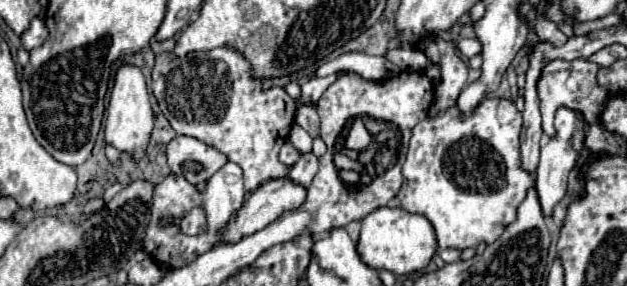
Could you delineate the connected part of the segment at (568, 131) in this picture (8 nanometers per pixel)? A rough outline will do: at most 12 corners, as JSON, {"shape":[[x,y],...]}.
{"shape":[[555,114],[535,188],[545,216],[565,196],[583,150],[585,118]]}

